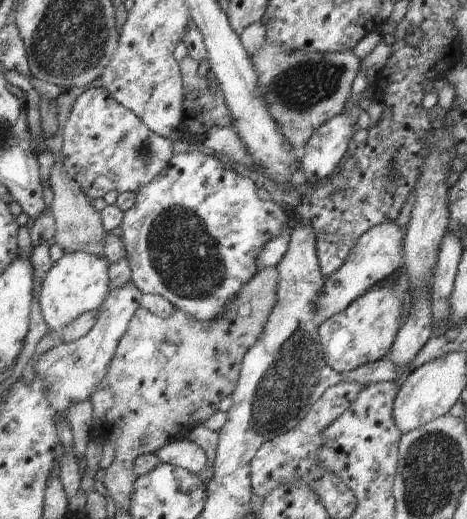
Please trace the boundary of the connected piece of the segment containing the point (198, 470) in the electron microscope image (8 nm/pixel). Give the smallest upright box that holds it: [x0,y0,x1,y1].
[155,439,206,475]

